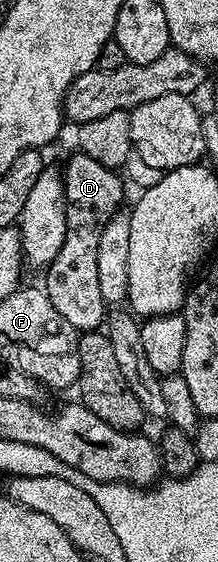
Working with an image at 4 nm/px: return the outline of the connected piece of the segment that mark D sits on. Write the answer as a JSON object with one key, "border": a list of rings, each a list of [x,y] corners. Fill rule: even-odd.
{"border":[[[73,153],[73,157],[62,165],[66,239],[62,243],[62,251],[58,251],[58,255],[54,255],[46,267],[42,288],[50,303],[54,303],[54,311],[58,311],[58,315],[62,315],[70,327],[78,331],[96,331],[106,321],[106,306],[98,287],[98,242],[102,239],[104,225],[110,223],[110,219],[123,206],[120,204],[124,201],[125,182],[117,170],[102,167],[102,163],[95,162],[85,153]]]}

